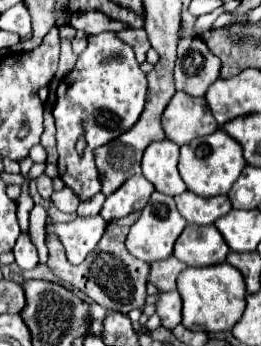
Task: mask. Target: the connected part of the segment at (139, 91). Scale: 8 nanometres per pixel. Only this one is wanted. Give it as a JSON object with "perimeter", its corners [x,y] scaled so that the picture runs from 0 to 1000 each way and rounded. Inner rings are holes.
{"perimeter":[[[387,92],[379,104],[349,104],[349,127],[318,145],[318,156],[303,156],[287,197],[218,249],[218,289],[203,306],[203,341],[211,341],[211,364],[218,364],[226,509],[249,526],[249,538],[272,543],[303,566],[310,584],[326,584],[326,578],[356,572],[372,555],[387,555],[387,520],[379,520],[379,497],[372,497],[364,451],[356,451],[364,434],[510,370],[510,358],[533,347],[533,335],[548,324],[556,272],[563,272],[563,225],[517,173],[510,139],[494,127],[479,127],[471,116],[456,116],[448,92]],[[425,156],[464,156],[464,173],[433,173],[433,179],[402,185],[395,173]],[[310,393],[326,393],[333,422],[326,422],[318,445],[303,451],[287,422],[295,422],[295,405]]]}

